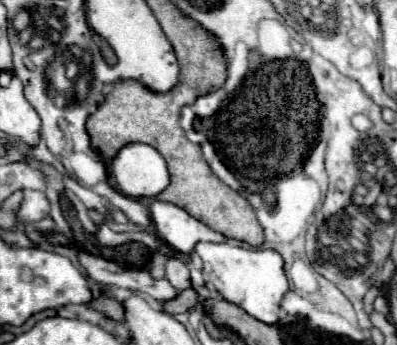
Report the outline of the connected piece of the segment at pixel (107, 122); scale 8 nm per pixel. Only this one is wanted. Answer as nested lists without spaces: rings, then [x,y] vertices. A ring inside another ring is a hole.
[[[123,79],[117,81],[111,93],[105,95],[103,105],[95,111],[95,115],[87,119],[85,129],[91,135],[89,139],[93,147],[99,147],[99,151],[103,151],[101,161],[107,169],[111,167],[111,159],[127,143],[147,143],[155,147],[167,161],[171,173],[171,183],[163,191],[163,201],[185,209],[191,217],[203,221],[213,231],[223,233],[227,239],[237,239],[259,247],[263,243],[263,229],[255,217],[253,207],[247,203],[245,197],[241,197],[237,191],[233,191],[213,175],[201,155],[201,147],[185,137],[185,131],[179,125],[181,109],[185,105],[191,105],[189,97],[179,95],[179,91],[175,91],[175,95],[153,93],[135,79]]]

